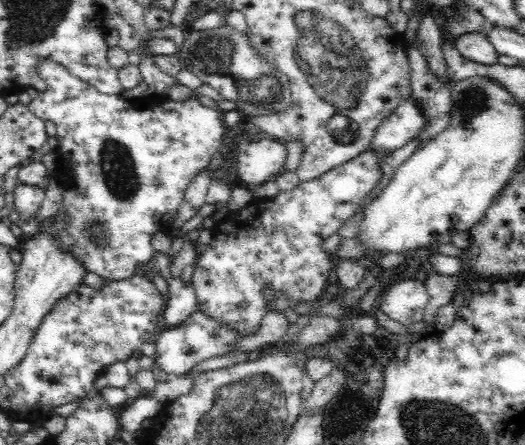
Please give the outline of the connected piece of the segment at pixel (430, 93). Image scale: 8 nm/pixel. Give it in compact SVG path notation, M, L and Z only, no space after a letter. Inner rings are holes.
M408 51L407 58L410 66L410 97L422 109L424 120L423 131L415 136L421 142L421 147L428 144L438 133L448 126L450 85L442 84L428 70L425 55L420 51Z

